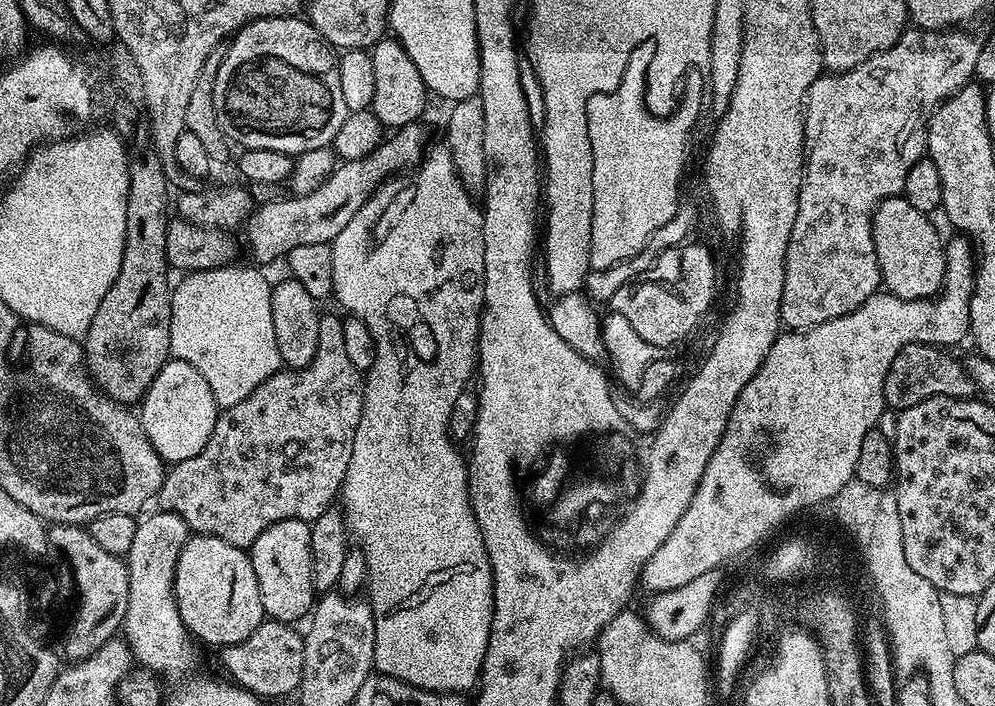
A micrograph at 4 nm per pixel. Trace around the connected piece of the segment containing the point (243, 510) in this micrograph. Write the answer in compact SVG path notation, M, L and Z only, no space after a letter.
M321 315L318 350L305 368L281 370L258 386L242 402L223 409L214 422L210 442L194 458L180 458L167 469L158 493L159 507L181 516L193 533L217 536L230 546L251 549L253 542L274 522L314 521L333 507L344 486L344 475L354 450L354 434L362 418L362 374L346 354L341 317Z

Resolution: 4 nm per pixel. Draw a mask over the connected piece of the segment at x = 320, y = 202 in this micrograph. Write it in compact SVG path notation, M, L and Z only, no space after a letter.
M423 123L407 124L395 129L366 158L337 163L335 170L318 186L318 190L305 196L285 195L285 200L272 200L255 209L243 225L242 233L248 239L248 252L255 263L265 266L271 260L283 261L297 246L331 244L342 234L346 222L358 214L362 205L375 194L385 180L411 169L424 159L430 139L424 133Z

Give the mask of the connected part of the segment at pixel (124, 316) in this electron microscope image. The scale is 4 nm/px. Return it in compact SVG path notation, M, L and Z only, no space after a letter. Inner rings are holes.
M153 150L131 153L122 267L82 340L84 362L92 383L125 406L139 405L172 350L172 288L168 284L170 265L166 258L168 192L170 185L158 154Z

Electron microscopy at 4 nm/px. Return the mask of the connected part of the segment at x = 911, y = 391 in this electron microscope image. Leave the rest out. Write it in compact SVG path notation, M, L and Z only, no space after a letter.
M910 343L902 346L890 362L890 370L884 383L884 403L889 409L903 410L923 400L935 396L959 396L972 398L977 395L978 387L963 363L954 360L943 347L932 344Z

